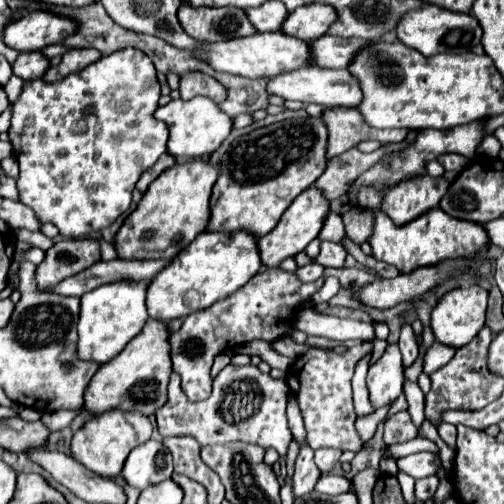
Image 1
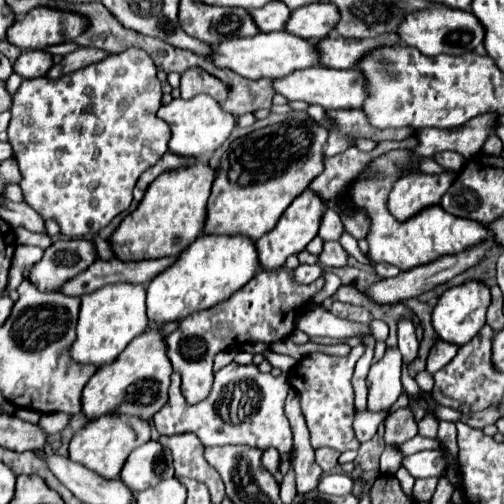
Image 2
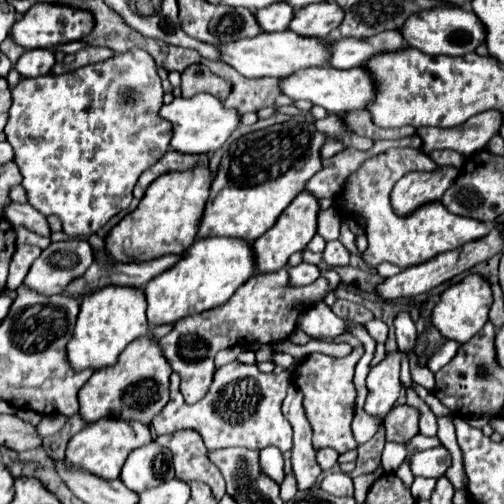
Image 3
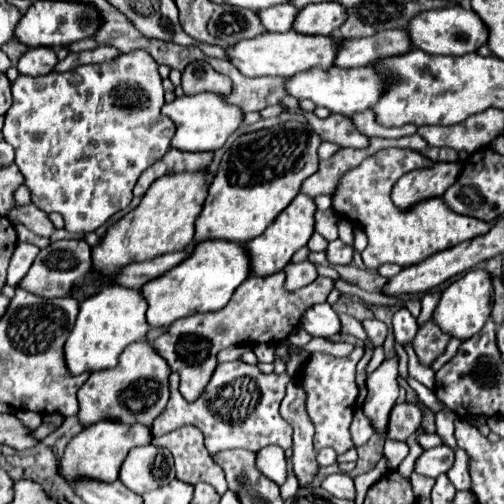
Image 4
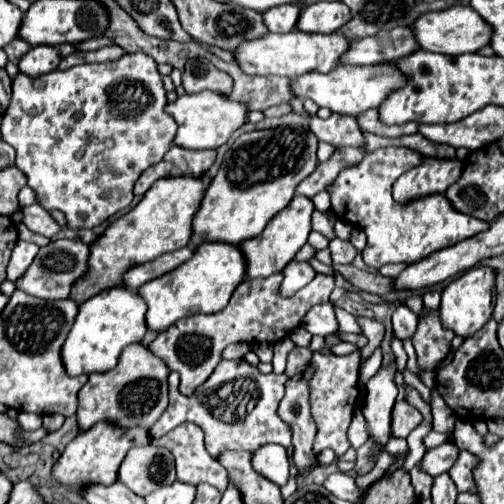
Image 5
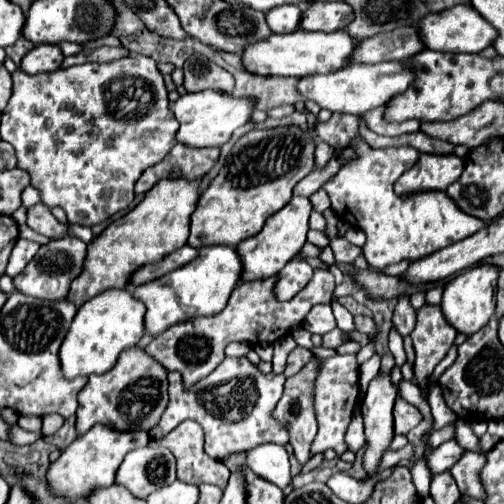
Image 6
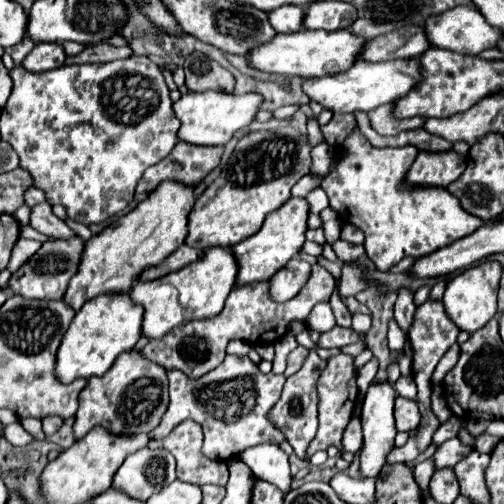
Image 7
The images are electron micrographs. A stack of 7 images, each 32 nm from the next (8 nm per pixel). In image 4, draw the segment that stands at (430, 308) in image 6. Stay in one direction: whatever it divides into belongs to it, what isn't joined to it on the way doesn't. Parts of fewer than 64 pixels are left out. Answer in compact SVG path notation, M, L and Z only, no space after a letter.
M430 318L426 324L422 324L416 332L416 338L414 338L414 350L418 354L418 360L422 366L432 366L432 362L444 354L448 342L450 342L450 334L442 332L438 328L438 324L434 322L434 318Z

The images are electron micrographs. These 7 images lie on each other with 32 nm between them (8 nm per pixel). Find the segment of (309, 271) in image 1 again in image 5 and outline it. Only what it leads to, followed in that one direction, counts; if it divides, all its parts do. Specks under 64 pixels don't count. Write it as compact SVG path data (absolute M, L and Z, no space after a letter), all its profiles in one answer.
M292 260L284 270L282 270L282 284L280 284L280 296L284 298L290 298L294 296L300 288L304 288L314 276L314 268L308 264L308 262L298 262L298 260Z

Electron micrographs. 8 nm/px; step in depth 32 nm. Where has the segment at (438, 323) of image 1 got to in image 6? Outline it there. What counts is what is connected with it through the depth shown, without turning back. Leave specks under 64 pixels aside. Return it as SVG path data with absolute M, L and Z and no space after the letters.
M480 264L480 266L472 266L468 270L464 270L462 274L458 274L454 280L450 280L446 284L440 306L442 306L442 312L448 318L448 322L458 332L464 332L470 336L470 334L478 332L484 324L488 324L488 320L494 316L498 276L500 276L500 268L496 264Z

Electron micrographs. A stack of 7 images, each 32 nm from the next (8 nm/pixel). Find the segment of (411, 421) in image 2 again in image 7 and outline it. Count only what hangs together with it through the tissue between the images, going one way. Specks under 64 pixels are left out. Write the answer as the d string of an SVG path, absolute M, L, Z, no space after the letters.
M396 396L396 408L394 408L394 416L396 416L396 428L402 430L414 430L420 422L420 412L418 412L418 404L410 398L402 398Z

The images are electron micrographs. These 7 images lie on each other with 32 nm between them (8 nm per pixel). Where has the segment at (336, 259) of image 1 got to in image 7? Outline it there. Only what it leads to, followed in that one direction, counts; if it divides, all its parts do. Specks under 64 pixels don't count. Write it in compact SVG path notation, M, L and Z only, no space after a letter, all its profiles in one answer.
M336 240L332 244L336 256L342 260L342 262L350 262L350 260L358 260L360 256L364 256L364 244L350 244L346 240Z

